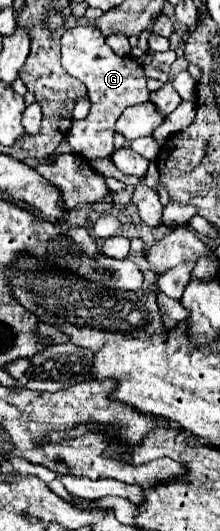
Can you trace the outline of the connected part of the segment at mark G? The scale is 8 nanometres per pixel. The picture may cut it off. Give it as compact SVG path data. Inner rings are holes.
M82 24L66 30L62 36L62 66L70 76L86 84L92 104L88 116L70 128L68 142L72 150L86 160L110 156L114 152L114 124L118 116L124 112L124 108L146 102L150 94L140 62L130 56L116 56L96 26Z

